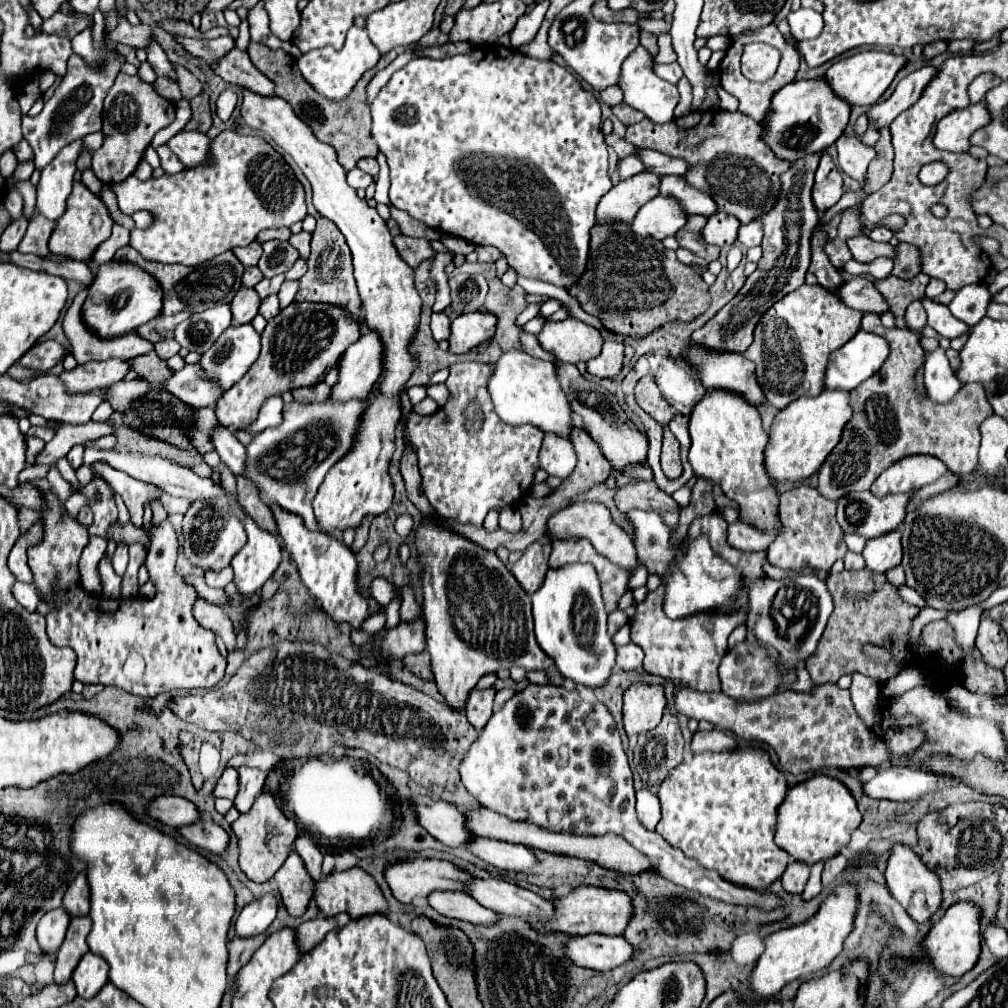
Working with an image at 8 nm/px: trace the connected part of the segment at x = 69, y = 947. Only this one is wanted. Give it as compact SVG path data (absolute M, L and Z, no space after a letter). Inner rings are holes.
M74 917L70 921L66 939L64 939L60 951L56 953L56 971L54 971L56 983L70 981L72 971L76 969L76 965L80 963L84 953L88 953L86 935L90 933L90 927L92 927L90 917Z

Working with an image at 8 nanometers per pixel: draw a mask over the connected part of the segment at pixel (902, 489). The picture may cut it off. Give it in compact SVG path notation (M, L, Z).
M912 455L890 465L870 487L878 497L888 493L906 493L916 491L928 483L934 483L938 477L950 473L940 459L930 455Z

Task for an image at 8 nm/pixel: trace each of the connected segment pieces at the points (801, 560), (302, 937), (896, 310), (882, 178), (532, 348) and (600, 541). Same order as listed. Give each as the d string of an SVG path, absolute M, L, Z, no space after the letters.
M808 485L794 487L780 495L780 515L784 531L768 547L768 561L780 569L804 569L812 567L816 571L830 571L836 559L844 559L846 545L842 541L844 531L836 521L836 503L822 497L816 489Z
M340 913L336 917L316 917L312 921L306 921L302 923L298 929L296 929L296 943L298 943L298 949L300 953L308 953L312 947L316 947L330 931L334 929L340 929L344 927L346 923L350 921L350 917L346 913Z
M920 273L912 281L904 281L904 279L890 275L888 279L874 283L878 287L878 291L884 295L884 299L888 299L890 311L896 317L896 327L900 327L900 329L906 327L906 321L904 321L906 307L912 301L924 297L924 289L926 289L928 281L930 281L930 277L926 273Z
M884 127L880 129L880 139L874 145L876 157L872 159L870 167L868 167L868 177L866 177L866 185L862 187L868 193L878 191L880 187L884 187L890 177L892 177L892 159L894 159L894 151L892 151L892 143L890 143L890 129Z
M518 327L519 337L521 341L522 350L535 358L551 361L553 364L556 363L556 357L551 353L548 353L540 347L536 335L526 333L523 327Z
M574 503L560 509L558 513L548 517L546 533L550 535L550 539L588 539L600 555L606 555L620 569L628 573L634 573L636 569L636 551L630 535L616 525L610 511L602 503Z

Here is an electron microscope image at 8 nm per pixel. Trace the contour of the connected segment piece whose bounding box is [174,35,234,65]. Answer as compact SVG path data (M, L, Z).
M230 35L224 37L216 37L216 39L192 39L192 37L174 37L174 41L188 51L194 57L200 57L204 61L208 61L210 65L214 63L214 59L224 57L232 47L234 47L234 39Z

